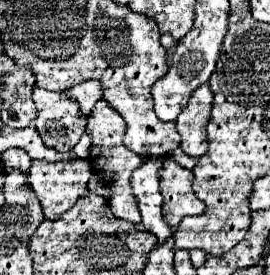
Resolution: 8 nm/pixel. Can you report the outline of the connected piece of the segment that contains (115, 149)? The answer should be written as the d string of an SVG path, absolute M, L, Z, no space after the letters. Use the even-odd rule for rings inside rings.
M100 100L90 118L88 118L88 124L86 124L86 134L90 134L92 138L92 146L90 146L90 166L96 174L102 174L106 180L108 180L108 186L112 190L112 196L108 198L108 206L112 208L112 214L122 218L122 220L128 220L132 224L140 224L140 212L138 212L138 202L132 194L132 186L130 186L130 178L132 178L132 172L142 166L146 162L146 158L142 158L140 154L134 154L132 150L128 150L122 142L124 138L124 132L126 132L126 122L124 118L112 108L108 106L108 102Z

